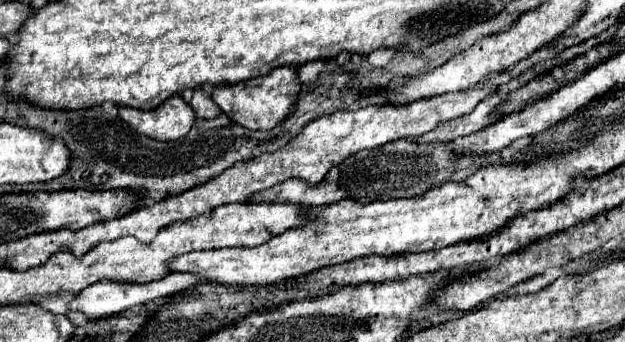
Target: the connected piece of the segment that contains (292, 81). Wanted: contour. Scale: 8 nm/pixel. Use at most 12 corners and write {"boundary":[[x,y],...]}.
{"boundary":[[291,66],[213,90],[249,130],[291,118],[301,82]]}

